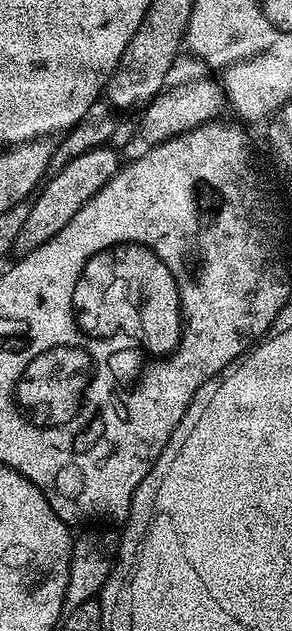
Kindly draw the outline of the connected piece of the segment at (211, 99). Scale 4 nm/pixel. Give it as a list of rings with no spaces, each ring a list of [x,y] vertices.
[[[181,56],[169,68],[169,73],[165,74],[161,90],[142,111],[139,130],[145,144],[154,146],[214,121],[224,106],[223,88],[207,64],[192,56]]]

